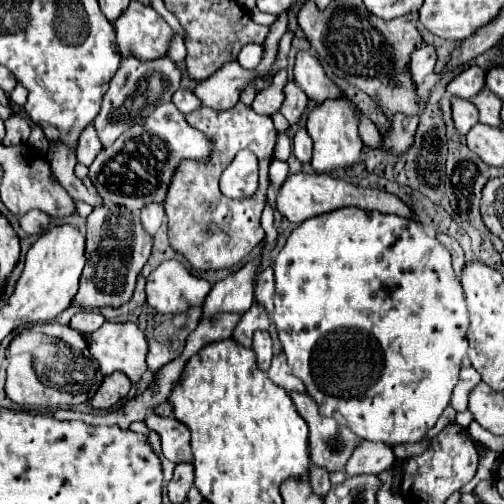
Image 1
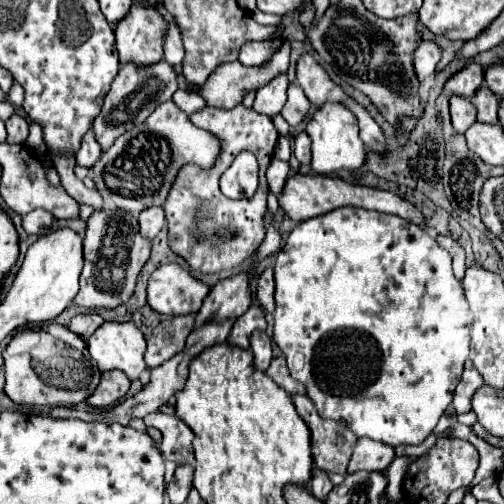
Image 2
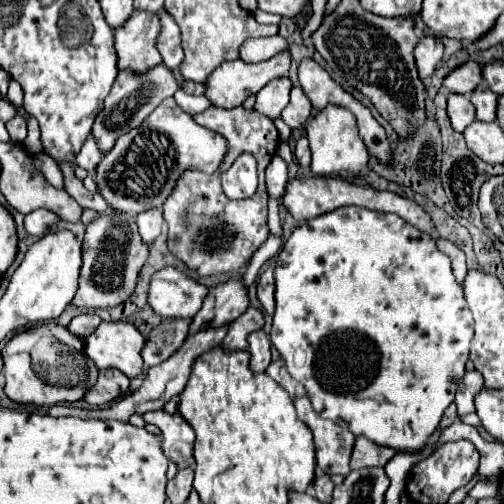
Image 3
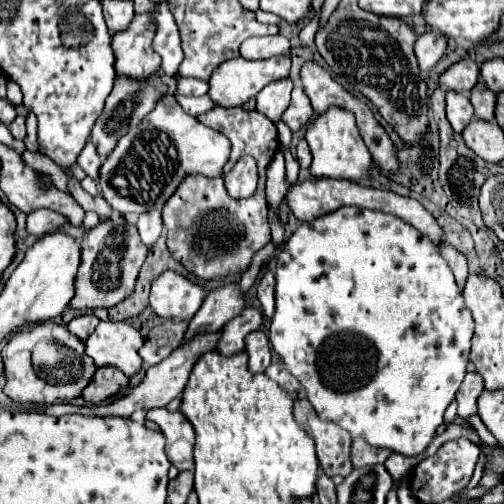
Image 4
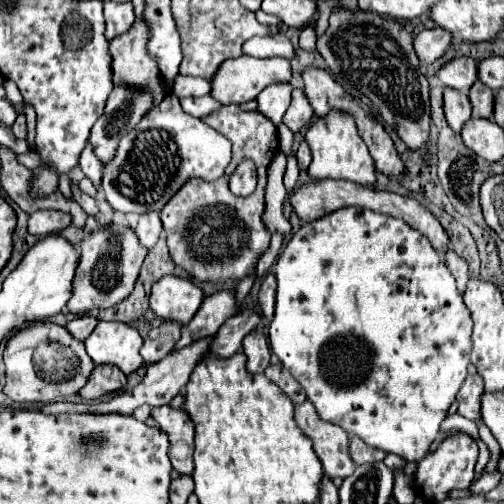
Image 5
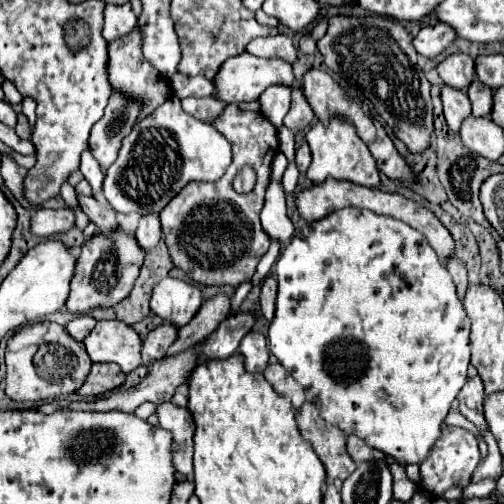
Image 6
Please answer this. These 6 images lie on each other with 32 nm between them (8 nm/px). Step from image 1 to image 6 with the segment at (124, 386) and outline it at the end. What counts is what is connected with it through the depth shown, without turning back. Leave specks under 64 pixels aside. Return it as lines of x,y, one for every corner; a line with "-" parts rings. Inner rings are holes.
94,364
84,386
78,390
84,398
98,398
114,388
120,388
126,380
126,374
120,372
120,366
116,364

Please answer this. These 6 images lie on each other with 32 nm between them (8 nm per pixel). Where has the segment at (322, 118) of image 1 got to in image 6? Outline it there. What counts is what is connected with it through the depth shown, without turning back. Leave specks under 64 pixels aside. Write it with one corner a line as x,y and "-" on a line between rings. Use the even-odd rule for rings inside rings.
332,116
326,126
322,122
316,122
306,132
306,142
310,144
310,150
312,150
312,164
306,172
306,176
314,184
320,184
328,178
334,178
334,180
350,180
354,184
368,186
368,188
378,188
378,184
380,184
378,174
380,172
376,168
376,160
372,158
368,146
358,138
356,128
348,118

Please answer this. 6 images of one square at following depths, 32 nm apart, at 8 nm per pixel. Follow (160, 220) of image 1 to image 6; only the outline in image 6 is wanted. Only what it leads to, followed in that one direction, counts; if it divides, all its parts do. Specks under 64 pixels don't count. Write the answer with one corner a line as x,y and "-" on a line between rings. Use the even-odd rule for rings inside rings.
148,214
140,218
140,224
136,228
136,238
144,250
152,250
158,244
158,240
162,238
162,230
156,214

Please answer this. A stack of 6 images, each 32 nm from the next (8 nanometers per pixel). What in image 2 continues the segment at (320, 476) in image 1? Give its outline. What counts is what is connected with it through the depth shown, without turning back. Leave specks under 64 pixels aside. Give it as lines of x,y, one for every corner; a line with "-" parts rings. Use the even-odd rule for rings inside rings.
314,468
312,470
312,480
310,480
310,488
312,488
312,494
320,500
326,500
328,492
332,490
332,482
328,478
328,474
324,470
318,470

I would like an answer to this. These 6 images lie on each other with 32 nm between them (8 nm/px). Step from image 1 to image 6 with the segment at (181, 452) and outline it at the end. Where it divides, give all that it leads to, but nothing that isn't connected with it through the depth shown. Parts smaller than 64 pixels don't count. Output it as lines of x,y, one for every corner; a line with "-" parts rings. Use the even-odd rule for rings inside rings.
166,402
166,404
156,406
156,416
158,416
160,426
166,428
168,432
172,432
172,440
174,440
174,444
186,448
186,452
184,452
182,456
178,456
178,462
180,462
180,458
184,460
184,464
186,464
186,460
188,460
188,470
186,470
184,474
190,474
190,470
192,470
192,446
194,446
194,444
192,444
192,436
194,436
194,420
192,420
192,414
188,412
188,408
178,408
178,406

